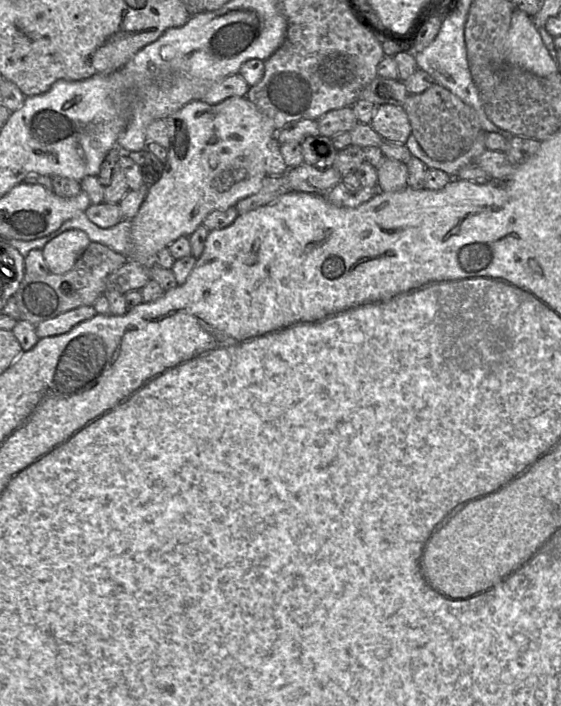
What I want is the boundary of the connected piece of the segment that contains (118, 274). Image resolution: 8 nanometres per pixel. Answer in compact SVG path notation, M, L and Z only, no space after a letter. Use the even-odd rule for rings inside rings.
M135 260L127 261L108 277L107 290L125 294L132 290L140 290L149 280L149 265Z

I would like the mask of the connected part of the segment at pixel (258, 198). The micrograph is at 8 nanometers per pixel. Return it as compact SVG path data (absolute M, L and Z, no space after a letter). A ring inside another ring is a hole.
M285 174L266 176L262 181L261 189L256 194L240 200L235 207L241 215L268 205L290 191L292 190Z

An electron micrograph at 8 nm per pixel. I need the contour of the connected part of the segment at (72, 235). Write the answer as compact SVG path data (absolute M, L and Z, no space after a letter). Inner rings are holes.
M78 229L65 231L49 241L42 253L50 272L64 274L70 271L90 243L87 234Z

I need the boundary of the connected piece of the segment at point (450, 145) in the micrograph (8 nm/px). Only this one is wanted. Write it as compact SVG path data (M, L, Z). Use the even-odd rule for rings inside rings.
M436 83L422 93L409 94L402 107L408 116L411 133L421 149L433 160L451 162L466 156L479 142L484 143L482 133L489 133L481 129L472 107Z

